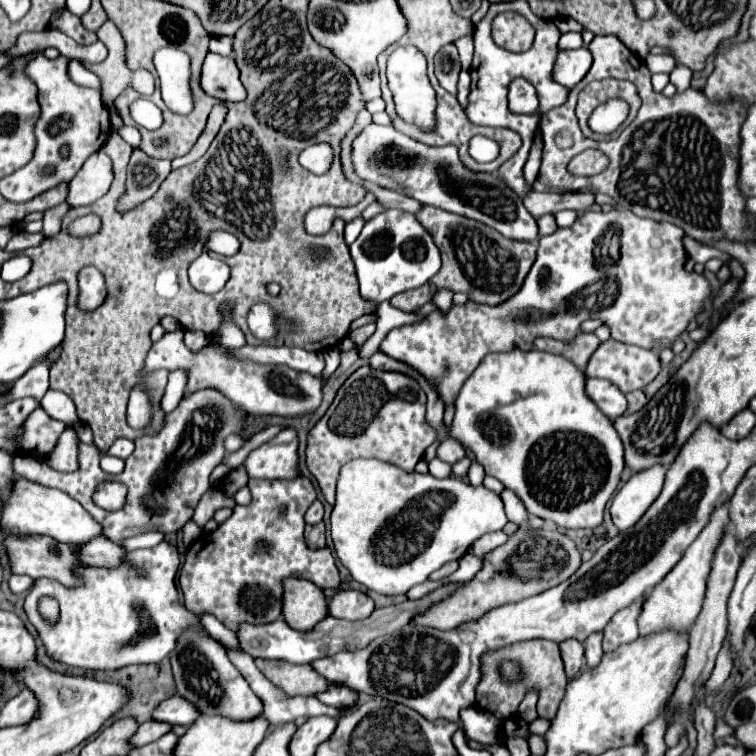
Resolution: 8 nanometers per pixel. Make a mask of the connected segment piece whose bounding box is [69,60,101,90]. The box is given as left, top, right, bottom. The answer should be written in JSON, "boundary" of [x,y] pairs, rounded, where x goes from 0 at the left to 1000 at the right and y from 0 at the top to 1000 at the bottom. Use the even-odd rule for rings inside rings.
{"boundary":[[[94,79],[91,85],[91,101],[94,106],[99,106],[102,111],[112,111],[120,116],[131,116],[134,119],[134,106],[128,98],[123,98],[120,93],[115,93],[104,79]]]}

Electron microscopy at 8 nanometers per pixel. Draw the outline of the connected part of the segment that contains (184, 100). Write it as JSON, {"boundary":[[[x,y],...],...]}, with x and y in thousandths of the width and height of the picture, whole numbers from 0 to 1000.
{"boundary":[[[213,63],[202,74],[216,135],[234,151],[250,151],[258,140],[253,124],[253,77],[234,63]]]}

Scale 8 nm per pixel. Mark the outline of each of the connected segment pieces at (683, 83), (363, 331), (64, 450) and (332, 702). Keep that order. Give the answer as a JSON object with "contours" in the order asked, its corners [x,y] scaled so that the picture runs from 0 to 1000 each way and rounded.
{"contours":[[[[896,85],[888,95],[888,108],[896,114],[896,122],[903,122],[903,116],[911,116],[914,108],[914,93],[903,85]]],[[[485,429],[485,431],[480,431],[480,434],[472,434],[472,437],[467,437],[464,442],[462,442],[462,447],[470,452],[470,458],[475,460],[491,442],[496,439],[496,431],[493,429]]],[[[89,566],[89,571],[83,571],[83,577],[78,579],[73,598],[67,598],[67,603],[62,603],[60,611],[70,622],[97,624],[97,622],[104,619],[102,603],[104,603],[104,577],[97,566]]],[[[440,905],[440,907],[435,907],[430,915],[417,918],[417,923],[419,923],[422,929],[435,931],[435,934],[443,934],[443,937],[462,937],[462,934],[468,934],[472,930],[474,917],[456,907]]]]}

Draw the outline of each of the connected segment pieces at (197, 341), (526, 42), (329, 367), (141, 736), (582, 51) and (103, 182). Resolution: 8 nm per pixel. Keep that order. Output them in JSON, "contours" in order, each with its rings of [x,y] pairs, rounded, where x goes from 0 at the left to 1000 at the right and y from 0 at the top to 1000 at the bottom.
{"contours":[[[[245,439],[245,458],[253,466],[263,466],[274,455],[276,455],[276,447],[269,444],[269,439]]],[[[681,16],[660,19],[652,26],[649,50],[655,53],[657,61],[663,61],[668,66],[694,69],[694,66],[702,63],[705,48],[708,48],[708,40],[702,37],[702,32],[692,21],[681,19]]],[[[438,460],[430,466],[430,489],[427,489],[427,503],[433,503],[448,484],[448,468],[451,463],[448,460]]],[[[197,952],[197,955],[189,955],[187,960],[184,960],[184,966],[181,966],[181,971],[173,976],[173,981],[179,984],[179,987],[192,987],[192,984],[197,984],[197,981],[202,981],[202,979],[210,979],[213,974],[218,974],[221,968],[226,968],[226,958],[221,958],[221,955],[208,955],[208,952]]],[[[771,61],[766,66],[742,66],[731,93],[731,104],[750,116],[766,111],[782,90],[782,69]]],[[[131,198],[115,209],[110,222],[91,241],[89,267],[97,275],[123,270],[144,251],[147,238],[149,238],[147,209]]]]}

